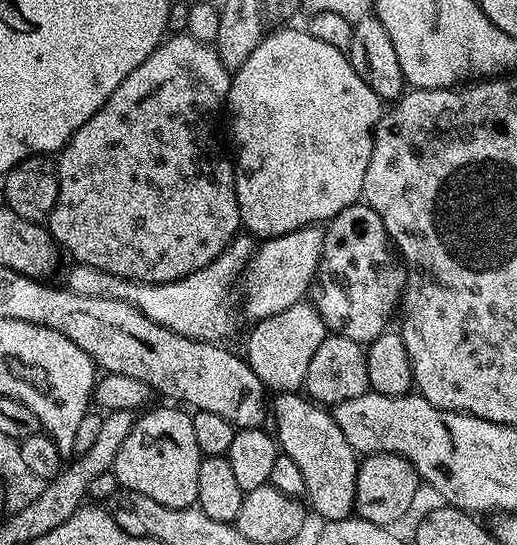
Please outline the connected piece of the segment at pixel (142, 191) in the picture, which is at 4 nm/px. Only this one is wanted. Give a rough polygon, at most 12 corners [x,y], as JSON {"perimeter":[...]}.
{"perimeter":[[164,37],[57,154],[80,266],[181,280],[240,233],[232,71]]}

